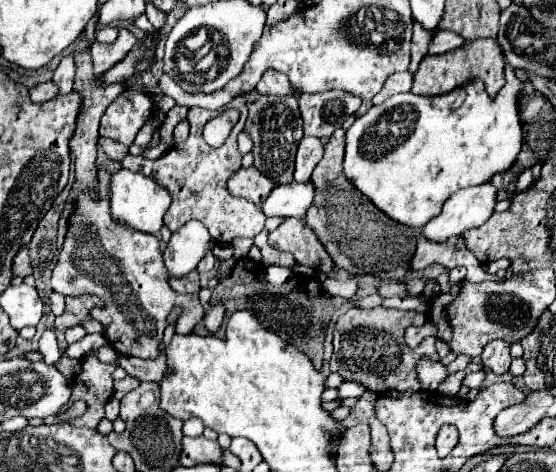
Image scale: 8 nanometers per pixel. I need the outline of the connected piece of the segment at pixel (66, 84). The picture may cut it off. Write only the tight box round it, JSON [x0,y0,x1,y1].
[53,55,75,97]

